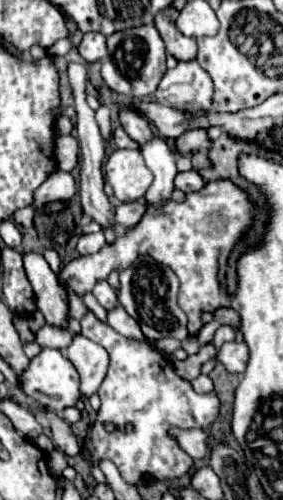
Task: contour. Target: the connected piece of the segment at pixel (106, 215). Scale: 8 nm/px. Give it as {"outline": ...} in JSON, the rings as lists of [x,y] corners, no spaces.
{"outline":[[[71,62],[69,68],[67,68],[67,74],[69,74],[69,84],[71,84],[71,90],[73,90],[73,98],[75,98],[75,112],[77,112],[77,138],[79,138],[79,144],[81,144],[81,182],[79,182],[79,196],[81,196],[81,206],[83,206],[83,212],[89,220],[97,222],[103,230],[105,228],[119,228],[117,220],[115,220],[115,208],[111,206],[109,198],[105,196],[103,192],[103,172],[101,172],[101,166],[103,166],[103,158],[105,158],[105,142],[101,138],[101,132],[99,132],[99,126],[95,122],[95,112],[89,108],[87,100],[85,100],[85,86],[87,86],[87,72],[85,72],[85,66],[83,64],[77,64],[77,62]]]}

